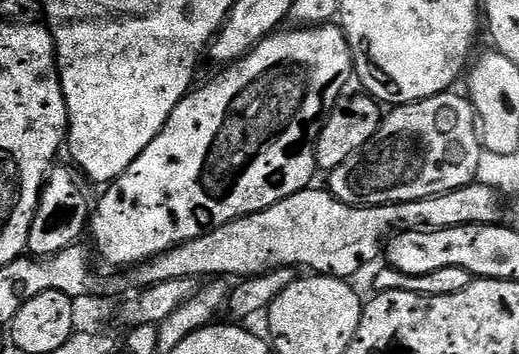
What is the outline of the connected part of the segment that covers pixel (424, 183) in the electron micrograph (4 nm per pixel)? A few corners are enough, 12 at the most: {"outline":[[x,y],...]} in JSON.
{"outline":[[471,99],[393,106],[327,176],[346,205],[418,201],[473,182]]}

